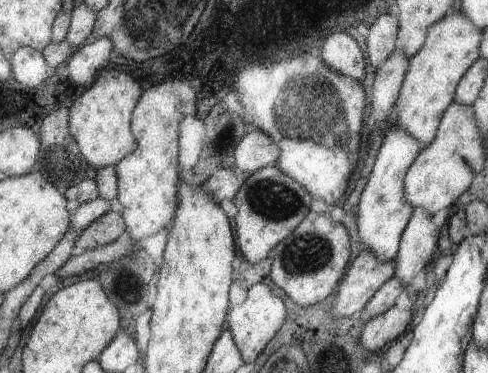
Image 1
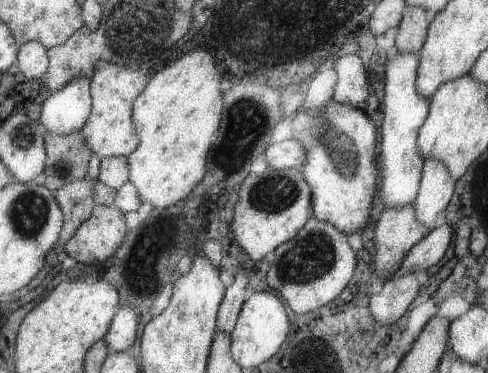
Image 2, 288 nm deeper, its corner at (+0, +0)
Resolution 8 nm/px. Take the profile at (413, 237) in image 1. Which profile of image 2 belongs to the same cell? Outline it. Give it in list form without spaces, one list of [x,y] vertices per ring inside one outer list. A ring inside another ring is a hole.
[[[423,160],[423,174],[419,196],[411,204],[415,208],[415,218],[425,228],[433,230],[435,218],[445,212],[445,206],[453,194],[453,176],[439,160]]]

